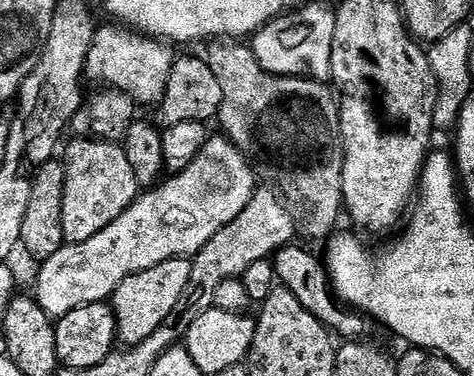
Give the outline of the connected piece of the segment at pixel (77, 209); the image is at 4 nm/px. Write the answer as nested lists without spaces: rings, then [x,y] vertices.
[[[97,140],[74,141],[75,145],[64,156],[66,166],[66,186],[64,187],[64,208],[61,211],[61,226],[64,228],[65,242],[87,241],[98,232],[98,225],[108,227],[118,214],[133,204],[140,193],[136,175],[129,165],[128,155],[118,143],[99,143]]]

